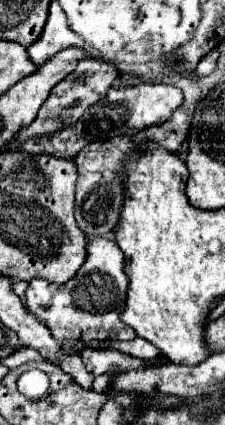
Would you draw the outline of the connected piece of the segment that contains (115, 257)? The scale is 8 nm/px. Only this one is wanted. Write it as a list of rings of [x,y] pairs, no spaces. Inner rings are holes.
[[[94,238],[88,244],[88,256],[78,274],[66,284],[50,284],[48,280],[36,278],[26,290],[26,308],[44,322],[52,336],[62,344],[64,340],[134,340],[132,328],[120,322],[120,314],[126,306],[128,276],[124,272],[126,256],[118,250],[116,242]]]

